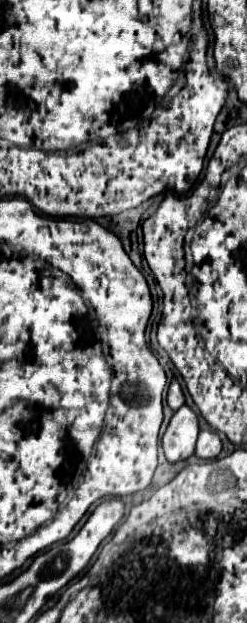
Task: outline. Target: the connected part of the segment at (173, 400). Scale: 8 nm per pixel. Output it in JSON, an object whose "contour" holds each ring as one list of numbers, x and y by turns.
{"contour":[[174,379,172,383,170,383,170,387,168,387,168,407,172,409,172,411,176,411,176,409,180,409,184,405,184,393,182,393,182,389,180,389,180,383]]}

